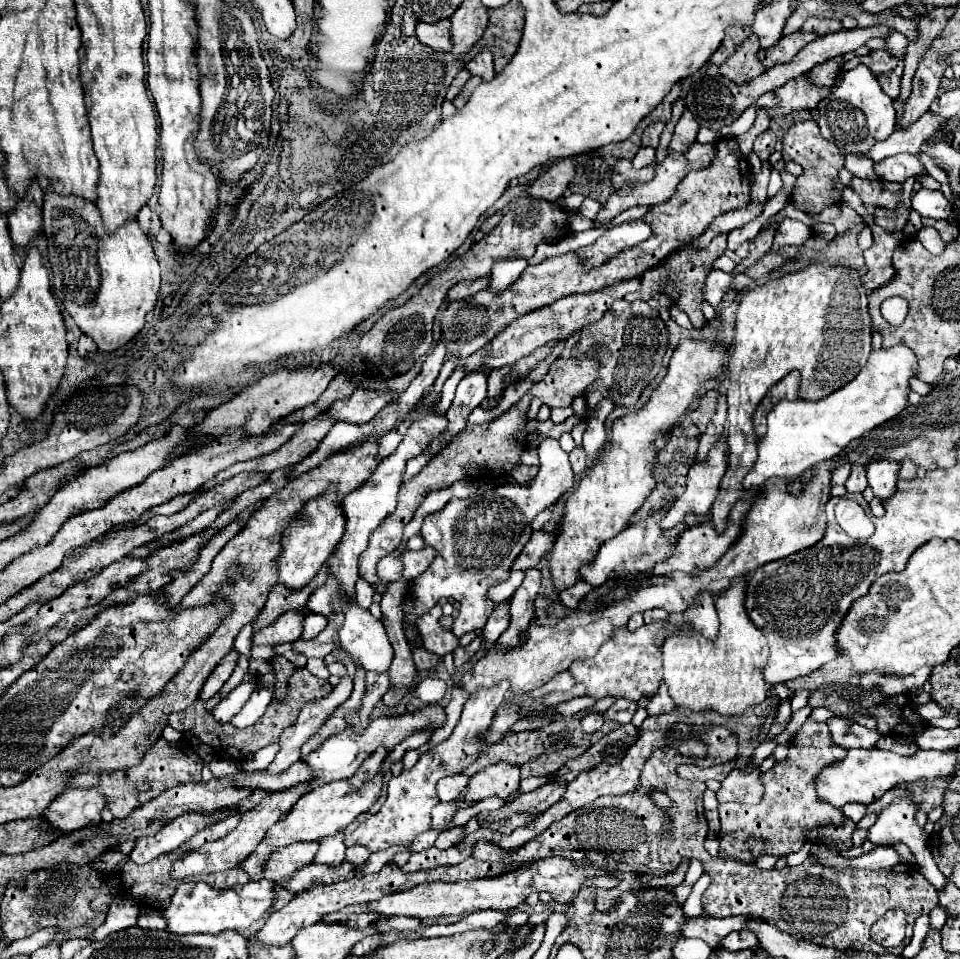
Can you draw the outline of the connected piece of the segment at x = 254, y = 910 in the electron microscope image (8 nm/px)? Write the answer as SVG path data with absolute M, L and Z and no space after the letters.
M257 880L243 886L215 888L207 882L181 882L171 898L169 908L163 912L167 930L175 934L219 934L223 930L245 930L259 918L263 918L277 898L275 880Z

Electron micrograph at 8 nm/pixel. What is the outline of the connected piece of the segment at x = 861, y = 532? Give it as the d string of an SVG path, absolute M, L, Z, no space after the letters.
M840 500L835 506L835 516L839 526L855 540L863 540L873 532L871 518L855 500Z

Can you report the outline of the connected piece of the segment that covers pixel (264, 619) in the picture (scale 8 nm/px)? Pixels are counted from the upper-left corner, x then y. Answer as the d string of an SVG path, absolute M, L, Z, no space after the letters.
M323 568L317 572L317 576L311 580L311 584L307 584L305 588L301 588L299 592L287 592L287 588L283 588L283 584L277 584L271 588L265 606L261 608L261 612L257 614L257 618L253 620L253 634L257 630L261 630L263 626L275 622L277 616L281 616L287 610L295 610L295 608L303 608L307 604L307 596L311 596L311 592L315 588L319 588L319 584L323 584L323 580L327 578L327 572L323 572Z

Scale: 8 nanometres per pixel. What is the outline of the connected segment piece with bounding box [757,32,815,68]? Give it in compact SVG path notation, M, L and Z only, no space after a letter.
M795 32L791 36L785 36L781 38L773 48L767 48L767 50L759 50L759 62L765 66L765 68L771 68L775 64L781 64L781 62L789 62L805 44L813 42L815 38L811 38L809 34L805 32Z

